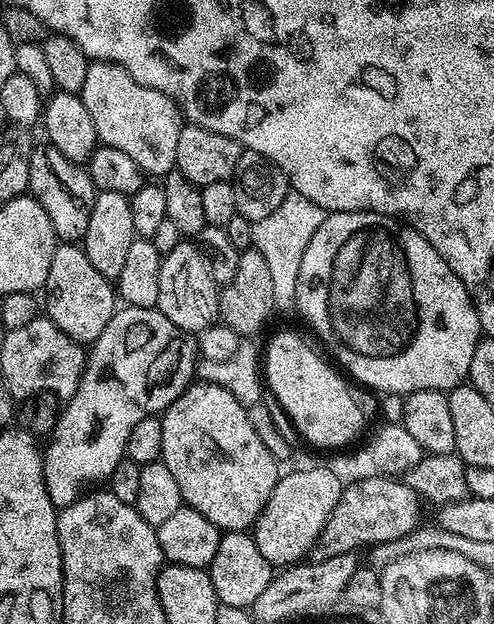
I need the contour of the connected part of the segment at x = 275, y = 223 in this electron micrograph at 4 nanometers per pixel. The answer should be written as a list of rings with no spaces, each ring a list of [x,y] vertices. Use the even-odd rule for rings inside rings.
[[[289,190],[286,198],[282,198],[282,206],[278,206],[274,214],[266,214],[266,218],[257,220],[252,225],[252,243],[260,251],[262,258],[266,258],[266,267],[271,271],[273,302],[277,313],[293,311],[302,254],[306,254],[306,246],[310,246],[310,238],[314,238],[314,230],[322,226],[325,215],[322,206],[310,202],[310,198],[302,194]]]

